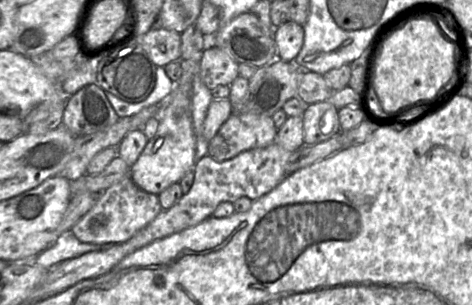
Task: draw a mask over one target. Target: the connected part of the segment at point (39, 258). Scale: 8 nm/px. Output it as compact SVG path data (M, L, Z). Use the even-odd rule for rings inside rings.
M68 230L62 233L52 245L35 256L35 258L9 261L8 266L36 265L48 269L62 261L81 256L88 252L105 250L112 245L115 244L93 244L81 242L71 230Z

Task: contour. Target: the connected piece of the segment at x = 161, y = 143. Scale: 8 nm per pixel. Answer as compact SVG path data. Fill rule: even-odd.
M196 57L181 61L182 73L165 102L160 105L159 126L153 138L149 139L136 162L130 167L132 181L142 190L160 194L180 179L188 170L194 170L196 163L197 138L193 129L191 98L193 81L199 75L200 61Z

